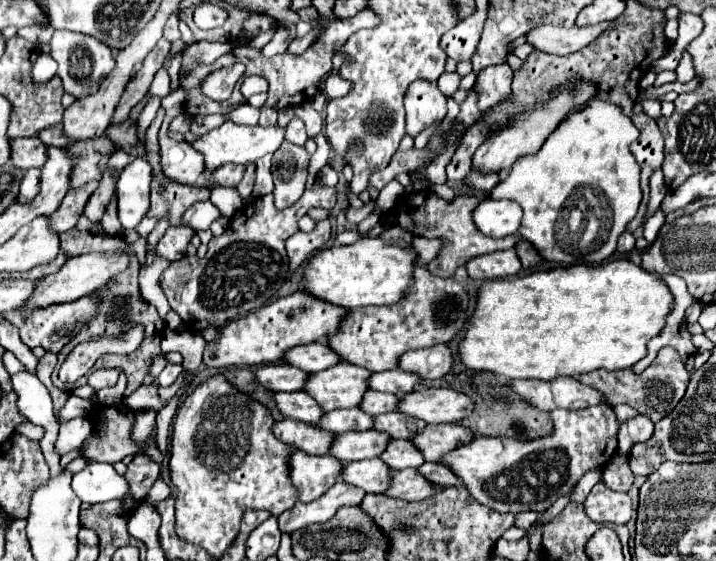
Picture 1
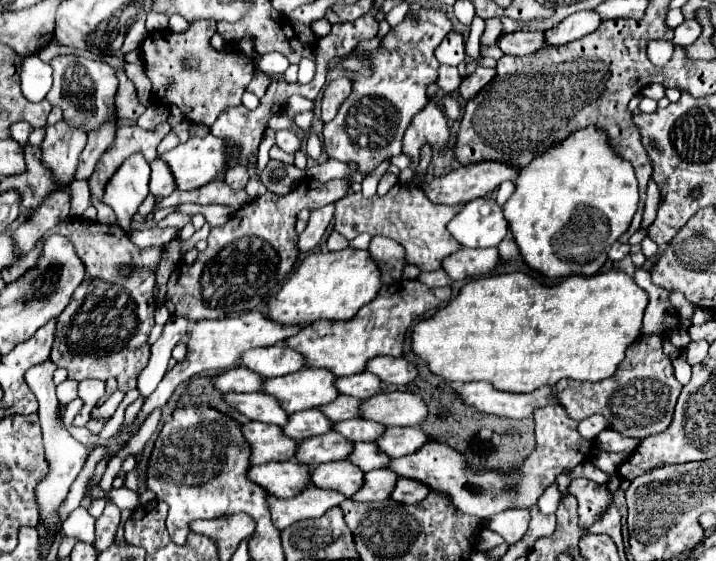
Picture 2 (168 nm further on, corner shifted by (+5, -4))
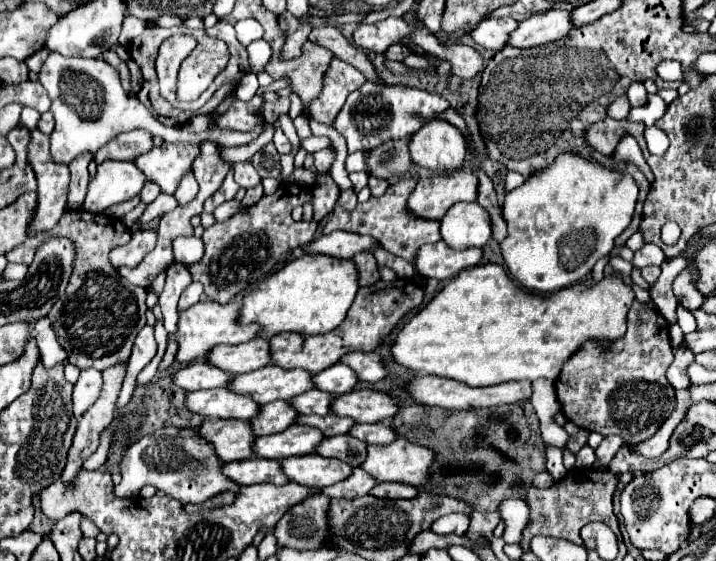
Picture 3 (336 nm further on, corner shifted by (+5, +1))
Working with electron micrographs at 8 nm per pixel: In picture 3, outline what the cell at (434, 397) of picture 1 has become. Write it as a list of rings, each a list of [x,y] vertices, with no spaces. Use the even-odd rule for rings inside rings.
[[[357,389],[335,397],[331,411],[339,417],[351,417],[355,423],[387,423],[391,413],[397,413],[397,401],[381,391]]]

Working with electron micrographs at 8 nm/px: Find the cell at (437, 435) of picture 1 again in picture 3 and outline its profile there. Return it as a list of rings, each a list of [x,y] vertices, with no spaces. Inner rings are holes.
[[[355,423],[349,431],[349,435],[365,441],[365,443],[379,443],[387,445],[387,441],[395,441],[397,435],[391,433],[391,427],[387,423],[373,423],[373,425],[359,425]]]

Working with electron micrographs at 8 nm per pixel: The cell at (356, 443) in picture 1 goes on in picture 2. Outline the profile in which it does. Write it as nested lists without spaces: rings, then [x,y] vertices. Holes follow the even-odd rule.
[[[331,430],[319,438],[307,438],[297,446],[295,458],[307,466],[319,466],[325,462],[347,460],[353,452],[353,440]]]

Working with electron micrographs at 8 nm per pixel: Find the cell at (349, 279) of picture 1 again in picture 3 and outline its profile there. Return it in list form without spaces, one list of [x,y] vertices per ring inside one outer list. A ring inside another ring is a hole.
[[[301,255],[243,295],[239,323],[257,323],[261,327],[259,337],[263,339],[271,339],[279,333],[299,333],[303,337],[329,333],[341,325],[357,289],[359,285],[353,261],[339,261],[323,255]]]

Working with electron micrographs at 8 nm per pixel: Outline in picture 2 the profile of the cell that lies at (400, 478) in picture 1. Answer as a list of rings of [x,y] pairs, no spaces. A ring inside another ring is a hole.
[[[371,470],[365,474],[365,484],[363,490],[359,490],[359,494],[355,494],[353,498],[359,502],[379,502],[379,500],[389,500],[391,492],[395,490],[399,476],[389,470]]]

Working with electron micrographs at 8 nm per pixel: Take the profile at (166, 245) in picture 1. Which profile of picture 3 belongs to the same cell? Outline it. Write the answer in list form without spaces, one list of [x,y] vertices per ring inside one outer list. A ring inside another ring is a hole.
[[[83,209],[65,211],[53,231],[45,231],[39,237],[29,237],[23,245],[11,249],[7,259],[11,263],[31,265],[37,247],[49,237],[67,237],[75,245],[73,273],[65,289],[67,297],[61,297],[49,313],[57,341],[69,353],[69,363],[79,369],[95,367],[103,371],[119,361],[127,361],[137,333],[145,327],[147,289],[123,281],[123,277],[117,275],[117,269],[109,265],[107,255],[113,247],[129,243],[129,227],[119,217],[87,213]]]

